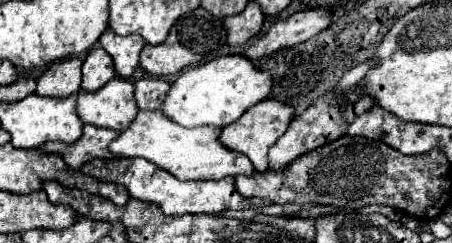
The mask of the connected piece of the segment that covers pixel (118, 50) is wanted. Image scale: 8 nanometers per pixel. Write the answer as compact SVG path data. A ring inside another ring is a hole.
M107 30L99 42L101 42L101 48L105 48L105 52L109 52L109 56L113 58L117 76L129 78L139 64L139 54L145 46L145 40L139 34L119 36L113 30Z

